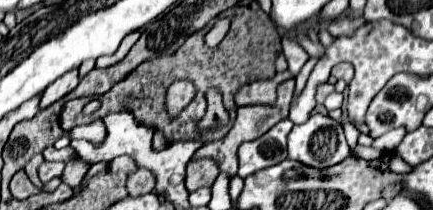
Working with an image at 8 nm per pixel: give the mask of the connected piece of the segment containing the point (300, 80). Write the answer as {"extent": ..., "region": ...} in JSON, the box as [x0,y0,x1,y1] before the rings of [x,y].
{"extent":[293,57,318,99],"region":[[[310,57],[306,63],[304,63],[304,67],[302,67],[301,71],[295,77],[295,91],[293,95],[293,99],[295,99],[304,89],[306,82],[308,80],[309,74],[312,71],[312,67],[316,65],[316,61],[318,61],[318,57]]]}

